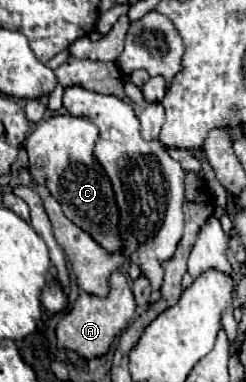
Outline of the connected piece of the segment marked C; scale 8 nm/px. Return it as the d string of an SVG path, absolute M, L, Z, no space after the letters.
M52 115L36 125L26 139L26 151L30 157L30 175L38 185L46 185L50 195L62 203L64 215L74 221L108 251L118 251L122 239L118 239L118 211L114 205L114 193L106 173L94 159L94 141L98 127L74 115Z

